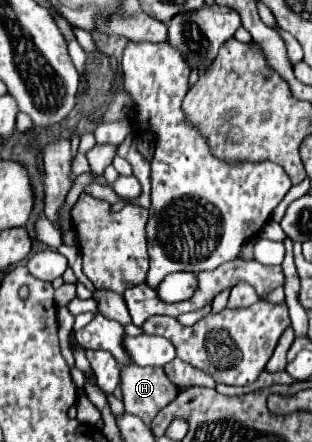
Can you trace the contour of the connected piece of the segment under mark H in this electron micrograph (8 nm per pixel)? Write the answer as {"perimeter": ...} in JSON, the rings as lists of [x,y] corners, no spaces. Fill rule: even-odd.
{"perimeter":[[[127,364],[121,368],[121,390],[123,390],[125,410],[139,416],[145,424],[151,424],[157,412],[177,396],[177,388],[167,380],[163,368],[151,368],[151,366],[141,368],[137,364]]]}

